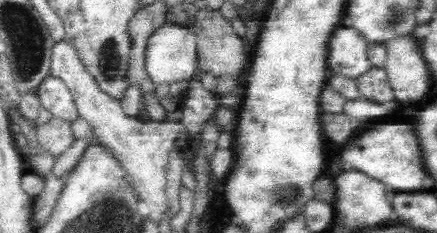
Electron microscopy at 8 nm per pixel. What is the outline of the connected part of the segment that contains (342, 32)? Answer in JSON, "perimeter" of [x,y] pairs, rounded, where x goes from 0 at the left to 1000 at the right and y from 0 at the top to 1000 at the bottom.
{"perimeter":[[[773,120],[748,180],[748,275],[755,309],[822,335],[849,288],[840,245],[840,176],[808,120]]]}

